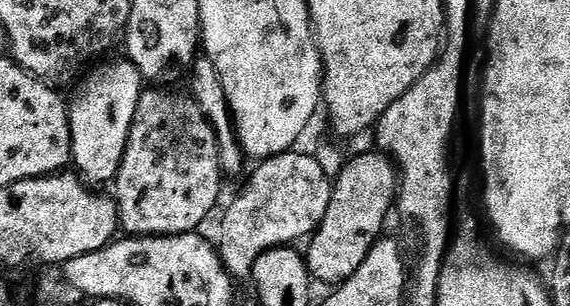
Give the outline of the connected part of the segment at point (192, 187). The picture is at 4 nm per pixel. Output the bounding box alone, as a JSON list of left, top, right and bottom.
[113,89,225,238]

